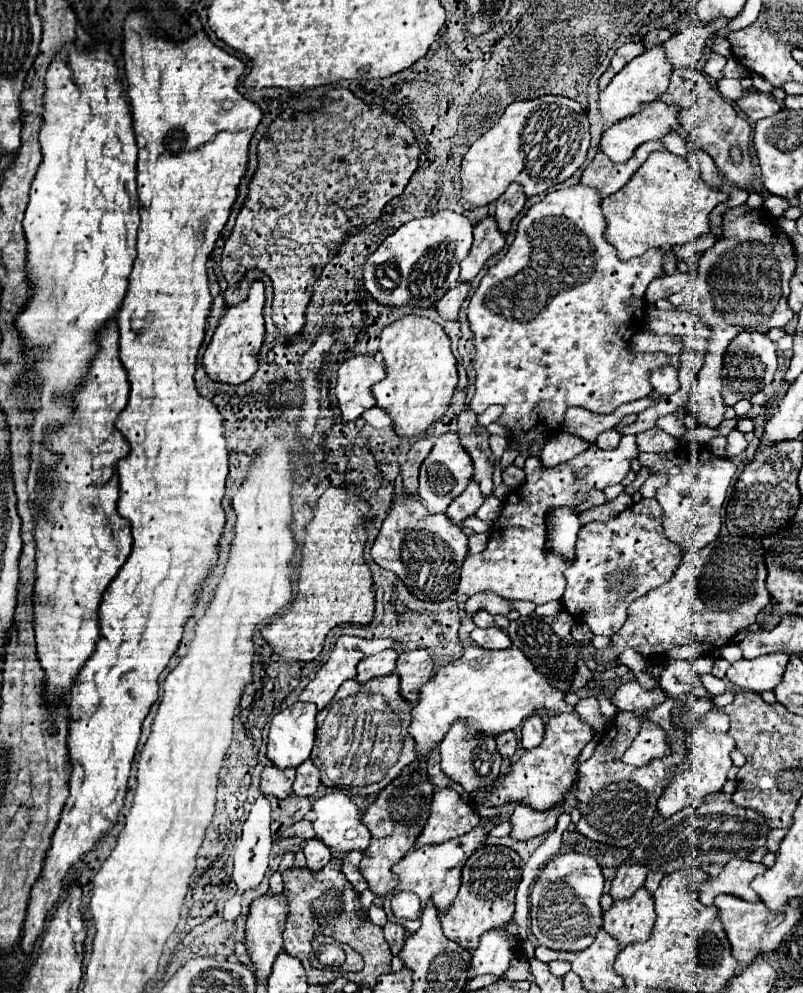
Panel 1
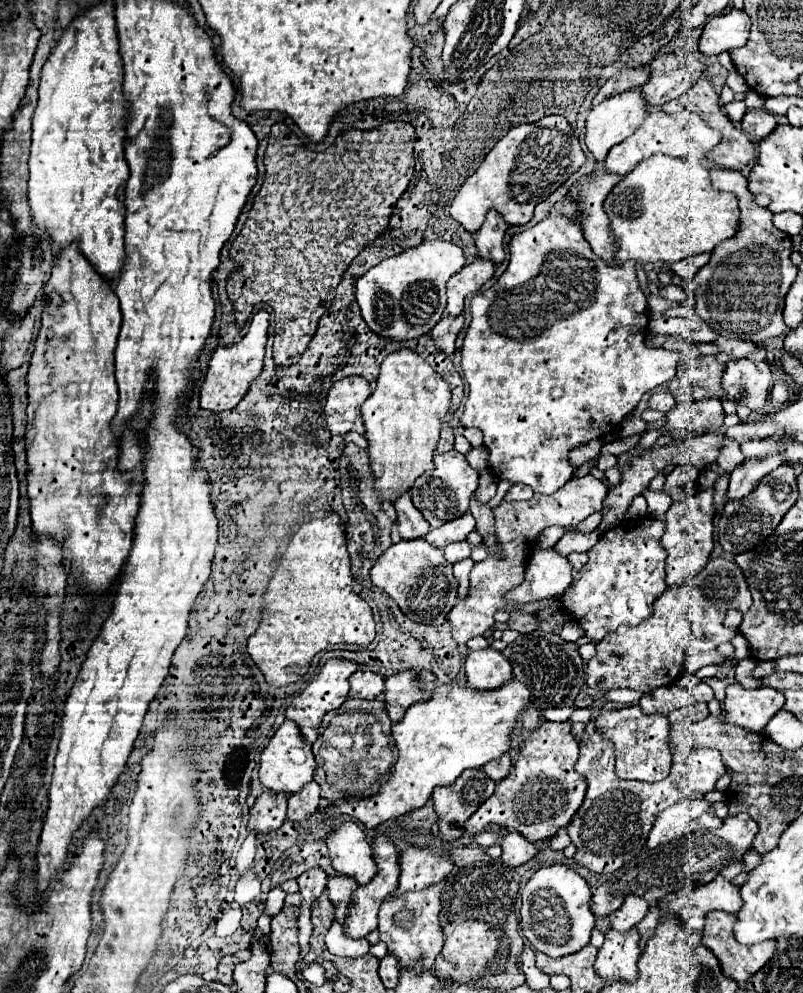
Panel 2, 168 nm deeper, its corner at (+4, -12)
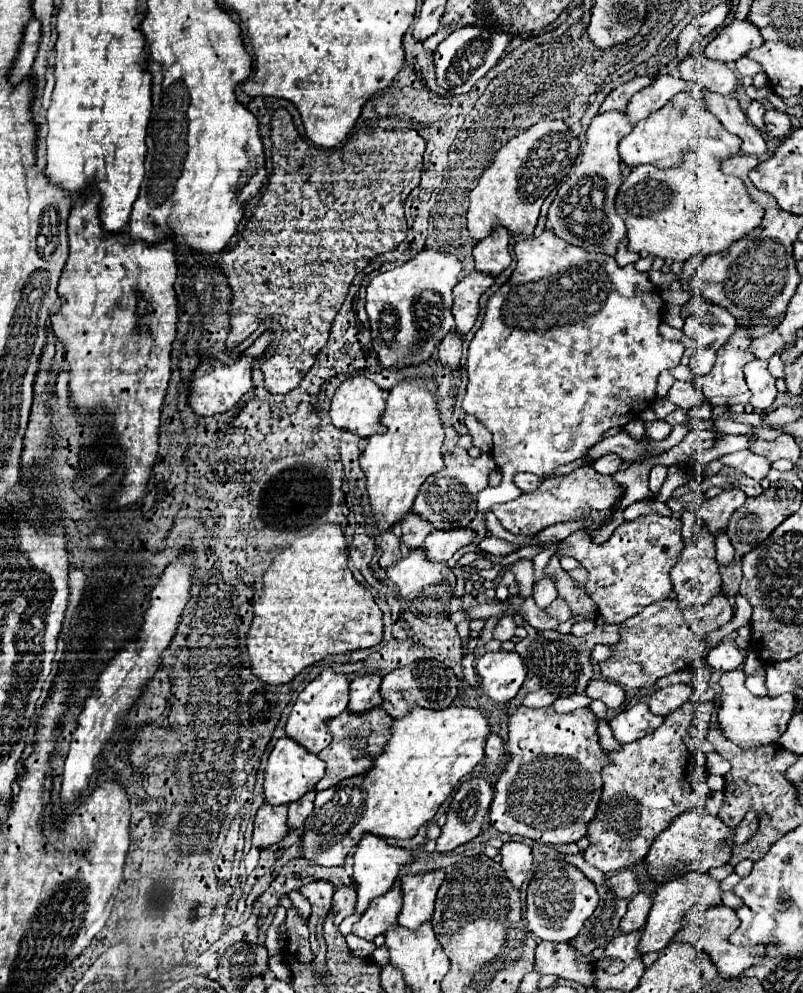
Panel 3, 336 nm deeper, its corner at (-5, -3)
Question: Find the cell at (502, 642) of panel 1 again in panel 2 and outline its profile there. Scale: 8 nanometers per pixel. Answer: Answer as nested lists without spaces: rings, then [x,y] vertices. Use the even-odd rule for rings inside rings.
[[[476,650],[466,658],[466,678],[474,690],[494,690],[512,680],[512,666],[498,650]]]

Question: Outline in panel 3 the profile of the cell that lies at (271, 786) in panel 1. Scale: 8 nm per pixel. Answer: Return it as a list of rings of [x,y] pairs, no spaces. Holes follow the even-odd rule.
[[[263,803],[255,817],[253,829],[253,845],[255,847],[269,847],[279,843],[289,833],[287,825],[287,805],[271,805]]]

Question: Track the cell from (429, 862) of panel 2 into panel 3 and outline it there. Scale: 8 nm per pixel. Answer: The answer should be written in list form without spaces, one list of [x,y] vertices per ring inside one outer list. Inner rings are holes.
[[[433,869],[401,877],[403,909],[399,913],[399,925],[415,929],[423,921],[431,919],[435,895],[443,879],[445,879],[445,869]]]

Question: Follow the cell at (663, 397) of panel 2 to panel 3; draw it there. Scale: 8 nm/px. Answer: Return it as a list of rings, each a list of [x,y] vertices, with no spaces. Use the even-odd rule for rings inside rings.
[[[675,381],[665,399],[681,409],[691,409],[705,403],[705,397],[699,391],[699,387],[695,387],[695,383],[685,383],[685,381]]]

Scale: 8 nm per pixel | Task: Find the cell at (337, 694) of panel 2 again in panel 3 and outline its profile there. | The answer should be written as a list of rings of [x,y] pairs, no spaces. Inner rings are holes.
[[[323,669],[297,697],[287,727],[285,727],[285,735],[295,739],[297,743],[301,743],[307,751],[311,753],[321,753],[329,743],[331,743],[331,735],[325,727],[325,721],[343,713],[347,709],[347,699],[349,699],[349,679],[343,673],[335,673],[333,669]]]

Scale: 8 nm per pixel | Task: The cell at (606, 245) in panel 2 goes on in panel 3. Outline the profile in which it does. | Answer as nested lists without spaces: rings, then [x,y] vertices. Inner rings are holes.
[[[627,237],[619,243],[619,247],[617,247],[617,253],[615,253],[615,261],[617,261],[617,265],[619,267],[625,267],[625,265],[629,265],[629,263],[635,263],[639,259],[639,253],[631,253],[629,249],[627,249]]]

